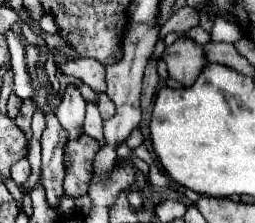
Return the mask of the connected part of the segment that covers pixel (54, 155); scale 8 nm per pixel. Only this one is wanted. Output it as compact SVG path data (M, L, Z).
M44 113L46 115L46 129L42 133L42 175L40 181L46 187L46 199L48 205L54 207L60 201L62 191L62 181L64 181L64 145L68 141L66 129L58 125L58 119L54 113Z

